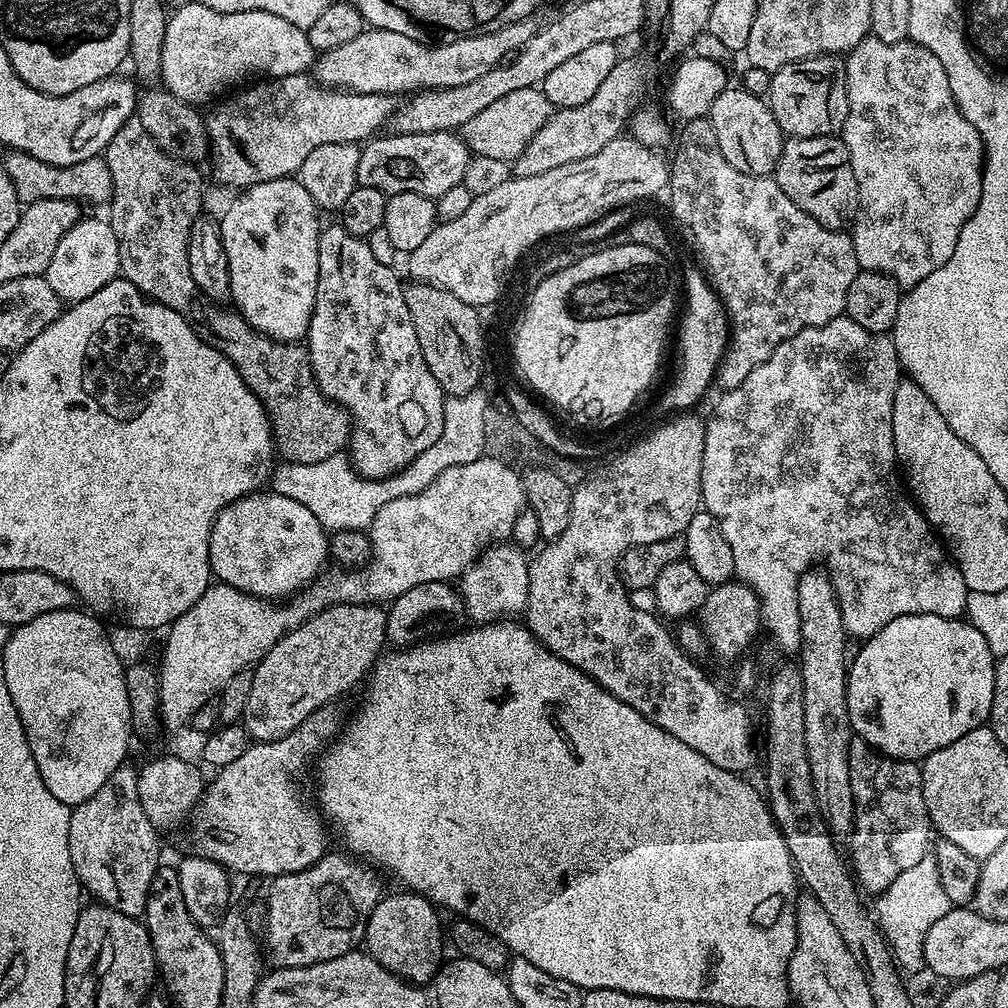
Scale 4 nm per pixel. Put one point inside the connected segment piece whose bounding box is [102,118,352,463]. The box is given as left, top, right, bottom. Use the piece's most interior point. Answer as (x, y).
(155, 199)

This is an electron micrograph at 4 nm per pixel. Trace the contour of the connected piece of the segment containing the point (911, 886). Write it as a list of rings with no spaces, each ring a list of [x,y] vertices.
[[[930,854],[924,856],[922,862],[917,862],[899,878],[894,878],[894,882],[890,882],[890,886],[886,886],[886,890],[879,893],[875,900],[874,919],[897,965],[905,973],[923,969],[926,934],[950,907],[946,893],[942,891],[942,881],[938,879],[938,864],[934,858]]]

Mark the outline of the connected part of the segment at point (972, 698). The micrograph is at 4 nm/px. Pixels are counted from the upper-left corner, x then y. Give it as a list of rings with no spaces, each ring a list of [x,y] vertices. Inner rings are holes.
[[[910,614],[886,622],[878,634],[861,644],[864,645],[853,660],[851,657],[848,670],[848,713],[853,733],[881,756],[923,762],[934,750],[958,742],[962,734],[970,734],[991,717],[996,660],[990,646],[986,646],[986,638],[967,619]]]

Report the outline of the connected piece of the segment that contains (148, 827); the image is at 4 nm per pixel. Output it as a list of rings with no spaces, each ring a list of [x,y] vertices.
[[[125,762],[106,778],[106,786],[94,794],[94,798],[86,798],[86,802],[72,808],[70,818],[70,862],[74,862],[76,877],[81,882],[85,893],[92,892],[93,901],[107,904],[109,908],[125,914],[143,913],[148,901],[150,882],[157,868],[161,867],[160,840],[158,830],[146,818],[142,810],[142,802],[138,802],[138,786],[136,785],[137,769]]]

